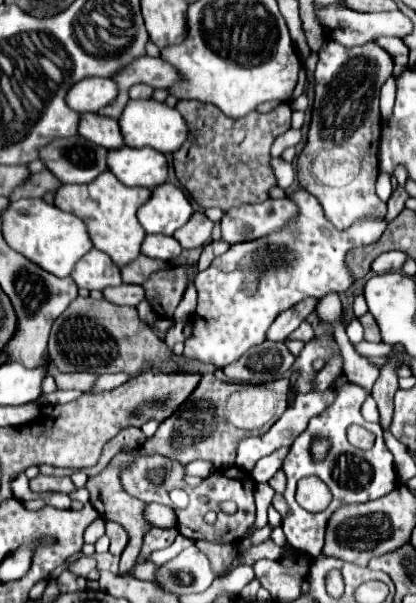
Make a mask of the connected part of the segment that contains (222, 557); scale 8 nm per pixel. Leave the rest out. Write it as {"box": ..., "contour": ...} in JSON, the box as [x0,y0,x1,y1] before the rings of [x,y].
{"box":[196,541,238,577],"contour":[[[196,541],[196,547],[202,549],[208,555],[210,567],[212,567],[216,577],[230,569],[230,565],[234,561],[234,553],[238,553],[234,549],[234,545],[216,545],[216,543],[210,543],[210,541]]]}

